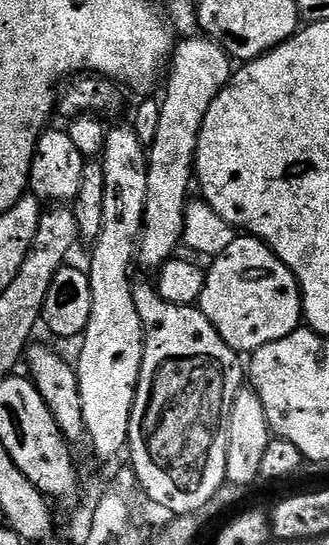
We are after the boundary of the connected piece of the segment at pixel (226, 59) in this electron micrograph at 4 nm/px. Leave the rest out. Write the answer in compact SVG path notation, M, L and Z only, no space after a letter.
M187 37L183 43L174 48L169 60L171 72L167 75L167 92L161 96L160 120L157 124L156 139L149 147L147 157L147 176L149 189L145 201L145 217L143 218L143 234L137 240L139 259L147 267L158 269L180 250L183 242L183 226L191 187L193 191L193 168L195 166L195 150L201 133L201 125L209 113L209 105L223 92L233 78L233 60L214 39L206 37Z

